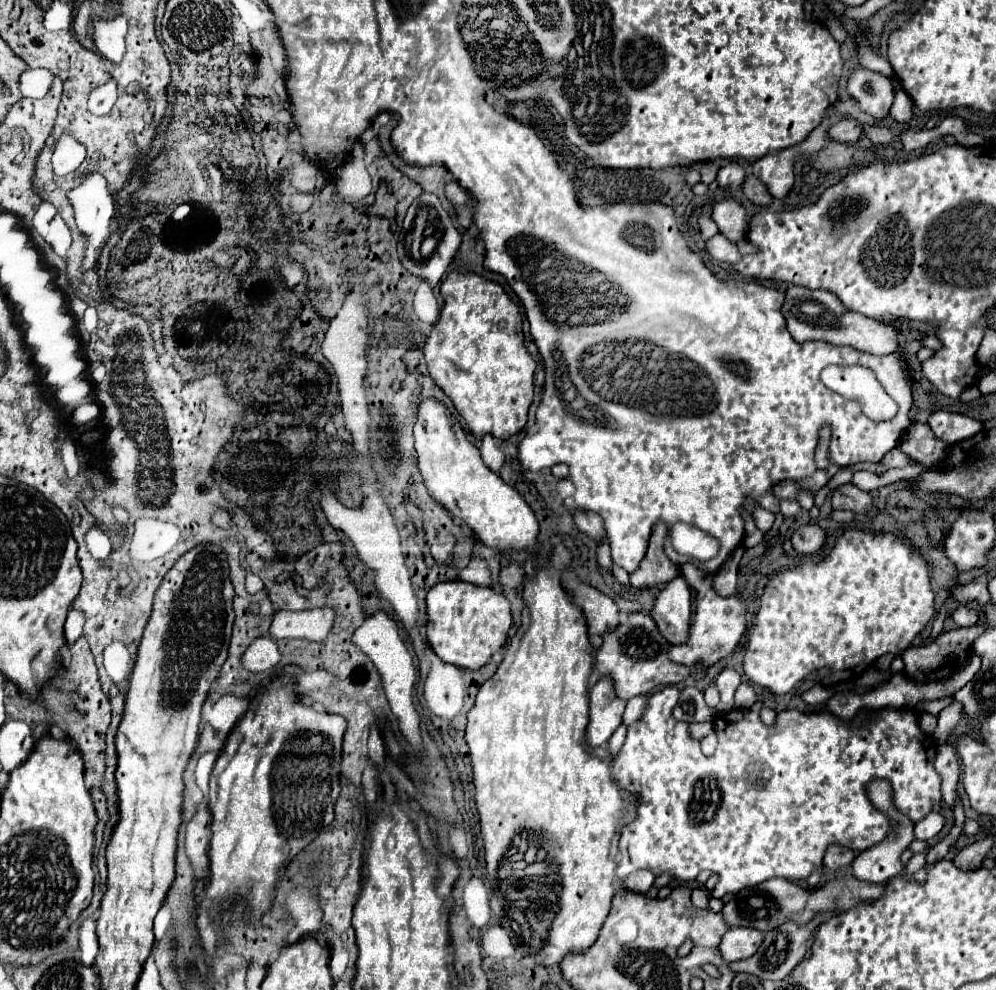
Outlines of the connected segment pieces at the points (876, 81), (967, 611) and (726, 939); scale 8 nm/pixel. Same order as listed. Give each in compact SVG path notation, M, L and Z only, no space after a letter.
M856 69L848 79L848 93L860 103L860 109L876 119L886 119L894 101L892 81L870 69Z
M958 607L954 613L952 613L952 619L958 627L972 627L978 623L978 611L976 609L970 609L970 607Z
M736 927L728 929L720 943L720 953L726 961L740 961L748 959L756 953L756 949L762 945L762 933L748 927Z

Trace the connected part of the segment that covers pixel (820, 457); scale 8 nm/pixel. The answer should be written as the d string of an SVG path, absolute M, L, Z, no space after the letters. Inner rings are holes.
M822 427L820 429L820 441L818 441L818 447L816 447L816 465L818 465L818 469L826 469L826 467L832 465L828 447L830 447L830 429Z

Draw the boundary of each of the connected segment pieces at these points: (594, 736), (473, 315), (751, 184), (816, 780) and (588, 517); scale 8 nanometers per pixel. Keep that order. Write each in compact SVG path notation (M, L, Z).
M600 677L590 689L590 723L586 729L586 741L590 747L608 743L610 735L622 723L626 703L618 699L612 677Z
M454 269L442 283L440 295L444 299L444 307L424 345L428 373L452 399L456 411L466 419L470 431L476 437L492 433L498 439L508 439L526 425L528 409L534 395L536 363L524 347L520 307L506 295L506 291L496 281L476 275L474 271Z
M748 175L744 181L744 195L754 203L754 205L770 205L772 203L772 195L768 193L768 187L754 175Z
M668 685L664 689L658 689L652 697L650 703L642 715L640 721L636 721L634 725L628 727L628 735L626 741L622 745L622 749L618 751L616 759L614 759L614 767L612 767L612 777L614 781L632 793L640 795L640 805L636 809L636 819L632 823L628 823L622 829L622 837L620 837L620 861L618 861L618 879L624 881L630 873L640 871L640 869L648 869L656 875L662 873L670 873L674 879L680 881L694 881L696 875L702 869L710 869L712 873L720 875L718 885L712 891L712 897L724 897L726 893L738 893L744 887L752 887L752 885L760 885L762 881L770 879L770 877L784 877L784 879L792 879L792 881L800 881L800 879L808 879L808 875L812 873L814 865L822 867L822 857L824 851L830 843L840 843L844 847L850 847L854 851L864 851L870 849L874 845L878 845L880 841L884 841L884 837L892 831L892 821L886 813L882 813L880 809L876 809L872 805L872 801L868 801L868 791L866 787L870 785L870 781L874 779L886 779L892 785L892 803L896 803L896 809L908 817L914 825L918 821L922 821L936 803L942 801L942 779L934 769L934 755L936 755L936 743L928 741L926 735L920 731L918 725L918 717L914 711L900 711L900 709L884 709L884 717L880 717L880 721L872 721L872 725L868 727L846 727L844 721L832 717L828 711L824 713L800 713L800 711L782 711L776 717L776 725L768 727L762 723L758 709L734 709L732 713L718 713L716 721L714 721L714 731L718 735L718 749L714 755L706 757L700 751L700 742L694 741L688 733L688 723L684 721L676 721L672 715L672 709L675 708L679 701L680 691L674 685Z
M576 513L574 523L580 531L584 531L588 537L592 537L596 543L606 539L606 527L604 521L596 513Z

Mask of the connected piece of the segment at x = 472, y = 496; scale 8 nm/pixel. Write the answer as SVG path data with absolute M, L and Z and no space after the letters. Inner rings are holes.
M434 397L418 403L418 421L414 425L418 469L430 495L452 515L456 521L468 525L480 541L494 549L528 549L534 551L538 537L538 521L528 503L518 491L506 485L494 471L480 459L474 443L466 441L466 433L458 419L446 405Z

